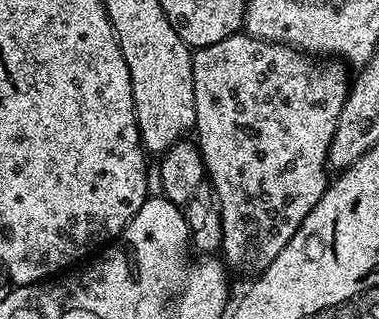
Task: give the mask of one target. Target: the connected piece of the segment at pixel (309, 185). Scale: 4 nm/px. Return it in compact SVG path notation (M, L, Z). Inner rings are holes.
M239 32L228 36L224 40L216 40L216 44L199 46L192 54L192 88L194 89L194 103L196 104L196 120L194 130L198 149L202 152L202 159L206 165L206 177L212 187L212 197L218 204L220 212L220 224L222 225L222 248L221 257L225 265L231 271L238 274L250 274L257 276L280 256L284 244L292 240L296 228L304 224L304 216L316 208L320 196L324 196L328 185L328 167L326 157L328 148L332 144L332 136L336 132L336 120L344 108L346 98L350 95L352 85L351 75L346 75L347 67L338 60L315 60L311 55L295 49L292 45L283 42L269 42L262 38L254 38L247 32Z

